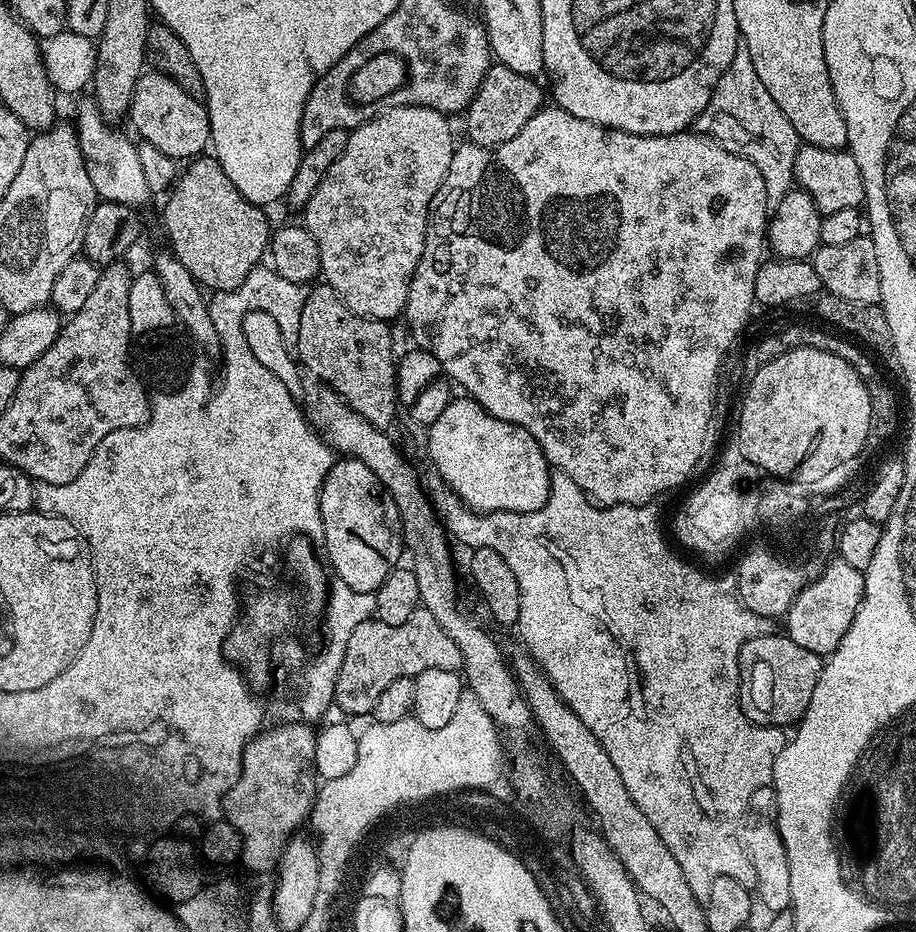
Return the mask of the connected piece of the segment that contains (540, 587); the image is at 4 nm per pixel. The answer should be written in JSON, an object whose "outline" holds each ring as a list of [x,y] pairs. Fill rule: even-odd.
{"outline":[[[552,472],[552,485],[550,486],[550,494],[546,506],[542,506],[533,512],[475,512],[474,509],[468,507],[460,501],[460,497],[447,486],[440,486],[436,496],[434,494],[434,504],[442,515],[442,522],[450,533],[451,539],[457,545],[465,544],[468,550],[474,548],[489,548],[490,550],[498,550],[498,554],[502,554],[502,558],[506,558],[510,570],[514,570],[514,578],[518,578],[518,590],[522,594],[522,606],[518,614],[518,622],[515,627],[520,631],[520,636],[524,639],[523,647],[535,657],[540,663],[540,668],[550,678],[550,682],[554,686],[554,690],[558,690],[558,694],[570,706],[570,710],[574,710],[574,714],[578,714],[578,718],[582,718],[582,722],[586,722],[586,726],[590,730],[590,734],[594,734],[594,738],[598,738],[598,742],[606,750],[606,754],[610,754],[610,762],[614,762],[614,767],[618,769],[618,774],[622,774],[622,782],[626,782],[626,790],[630,790],[630,798],[634,798],[634,802],[638,802],[638,810],[642,810],[642,814],[646,814],[646,818],[650,818],[650,826],[654,826],[654,830],[658,830],[658,834],[662,838],[662,842],[666,842],[666,846],[670,850],[670,854],[674,854],[674,862],[678,862],[678,866],[682,866],[682,874],[686,874],[686,883],[690,885],[690,890],[694,892],[694,898],[701,902],[707,902],[710,898],[710,890],[714,886],[714,882],[718,882],[718,878],[725,876],[726,878],[734,878],[734,882],[742,882],[742,886],[746,886],[749,890],[755,889],[756,875],[754,874],[754,866],[750,862],[747,851],[742,847],[742,840],[736,837],[736,831],[740,828],[740,819],[744,816],[744,811],[748,808],[748,803],[756,796],[759,788],[768,788],[772,782],[772,771],[774,770],[774,762],[778,762],[778,754],[782,754],[786,743],[786,732],[784,728],[773,728],[766,724],[752,724],[746,718],[746,714],[740,705],[740,655],[742,654],[742,646],[746,646],[746,642],[750,642],[759,636],[767,636],[773,631],[773,621],[766,616],[759,616],[750,610],[746,610],[746,606],[741,602],[736,594],[736,577],[728,574],[721,580],[715,580],[712,576],[707,576],[704,572],[699,572],[692,564],[687,564],[680,556],[672,553],[672,548],[668,545],[668,540],[664,537],[664,528],[660,525],[660,508],[659,503],[651,504],[615,504],[612,508],[605,508],[599,504],[593,504],[589,500],[588,495],[581,490],[578,482],[574,482],[574,478],[570,478],[564,472]]]}

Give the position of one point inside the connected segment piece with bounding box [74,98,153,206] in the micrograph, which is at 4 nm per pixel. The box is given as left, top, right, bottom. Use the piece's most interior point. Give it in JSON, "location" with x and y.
{"location":[111,160]}

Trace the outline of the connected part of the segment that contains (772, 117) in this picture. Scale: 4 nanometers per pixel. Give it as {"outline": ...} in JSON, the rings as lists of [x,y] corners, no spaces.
{"outline":[[[743,42],[737,46],[722,78],[718,78],[718,86],[714,86],[714,94],[710,94],[710,102],[696,119],[694,128],[718,141],[726,150],[745,156],[758,166],[762,182],[766,182],[769,205],[782,202],[782,198],[794,187],[794,158],[802,143],[800,135],[794,126],[790,126],[790,118],[778,110],[778,102],[770,98],[770,90],[766,90],[766,82],[758,78],[758,70],[754,70],[754,62]]]}

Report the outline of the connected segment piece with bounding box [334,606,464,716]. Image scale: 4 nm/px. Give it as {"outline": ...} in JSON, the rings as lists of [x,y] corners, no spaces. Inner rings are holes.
{"outline":[[[423,606],[416,608],[414,614],[410,614],[410,618],[402,622],[402,626],[386,626],[386,622],[373,618],[359,624],[354,634],[350,634],[350,643],[346,646],[346,654],[342,658],[338,678],[335,680],[334,704],[335,707],[337,704],[348,716],[364,716],[367,712],[369,715],[375,713],[378,698],[382,695],[382,690],[390,686],[390,682],[407,676],[415,678],[418,674],[422,674],[422,670],[460,672],[463,666],[464,655],[458,648],[458,642],[454,642],[454,638],[450,638],[450,634],[442,630],[442,626],[438,624],[438,618],[434,618],[434,614],[430,614]]]}

